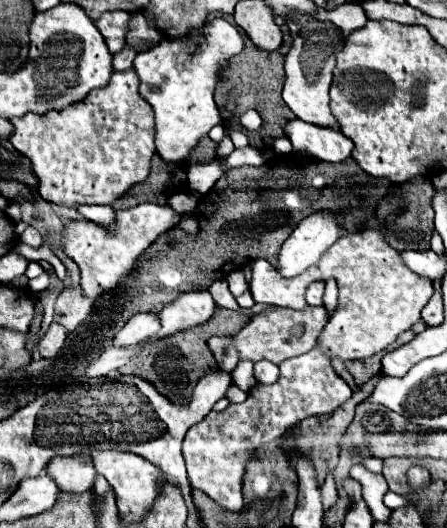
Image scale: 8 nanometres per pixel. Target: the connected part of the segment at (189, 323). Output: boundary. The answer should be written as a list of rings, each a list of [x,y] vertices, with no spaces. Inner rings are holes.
[[[208,291],[182,293],[176,301],[164,305],[164,309],[158,313],[162,327],[148,341],[156,341],[172,333],[202,325],[214,315],[214,311],[216,311],[216,303]]]

